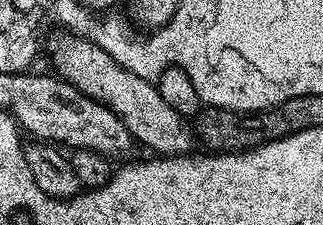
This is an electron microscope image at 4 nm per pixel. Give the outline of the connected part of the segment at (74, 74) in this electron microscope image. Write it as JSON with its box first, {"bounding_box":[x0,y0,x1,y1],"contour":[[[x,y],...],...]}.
{"bounding_box":[52,34,194,156],"contour":[[[72,34],[65,44],[60,44],[52,52],[52,60],[56,63],[55,71],[69,84],[73,84],[83,96],[91,100],[99,100],[112,111],[115,116],[130,130],[133,141],[137,145],[145,144],[153,148],[153,153],[162,156],[188,154],[193,151],[194,128],[185,117],[180,115],[162,98],[159,87],[146,78],[138,78],[130,70],[126,70],[106,50],[102,50],[87,38]]]}

